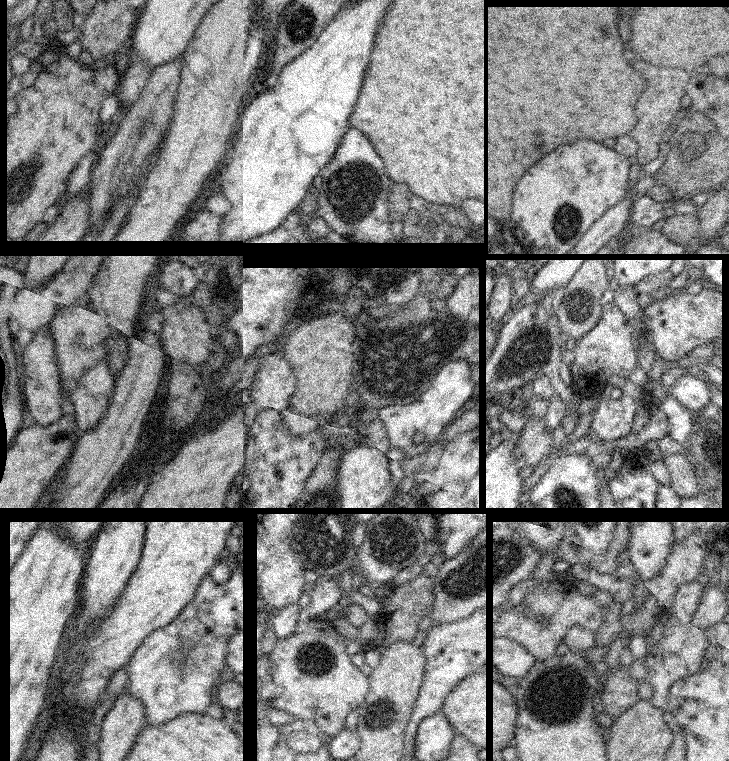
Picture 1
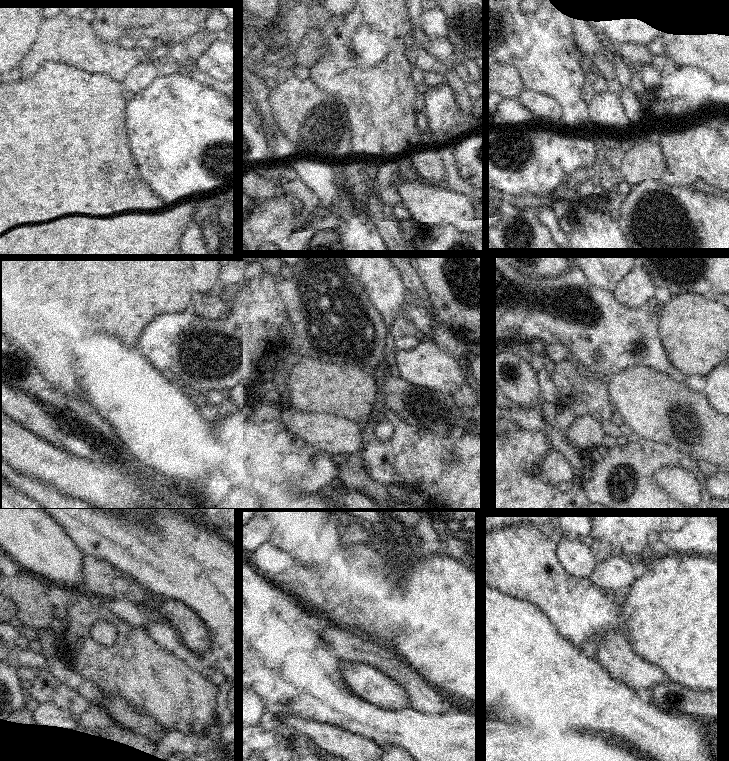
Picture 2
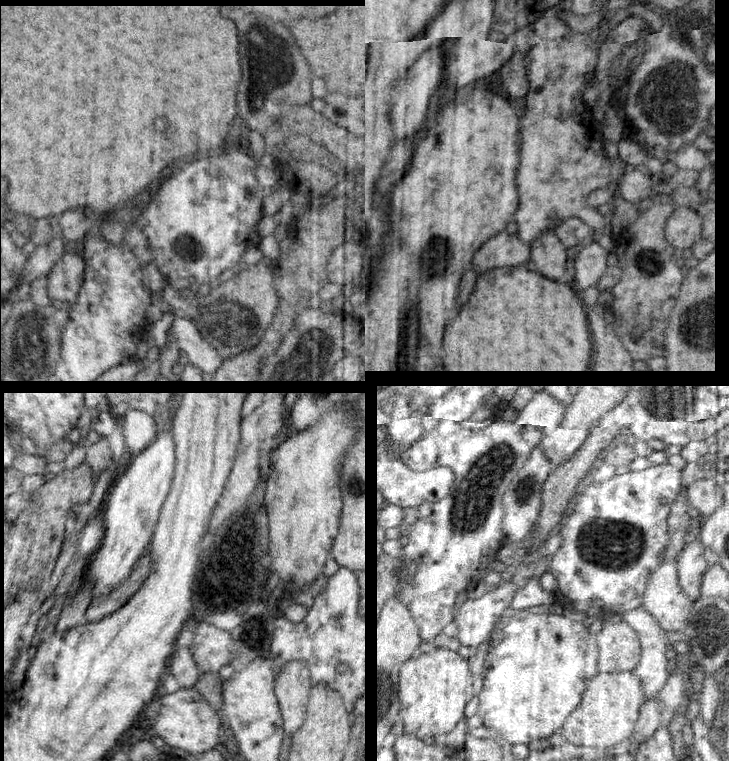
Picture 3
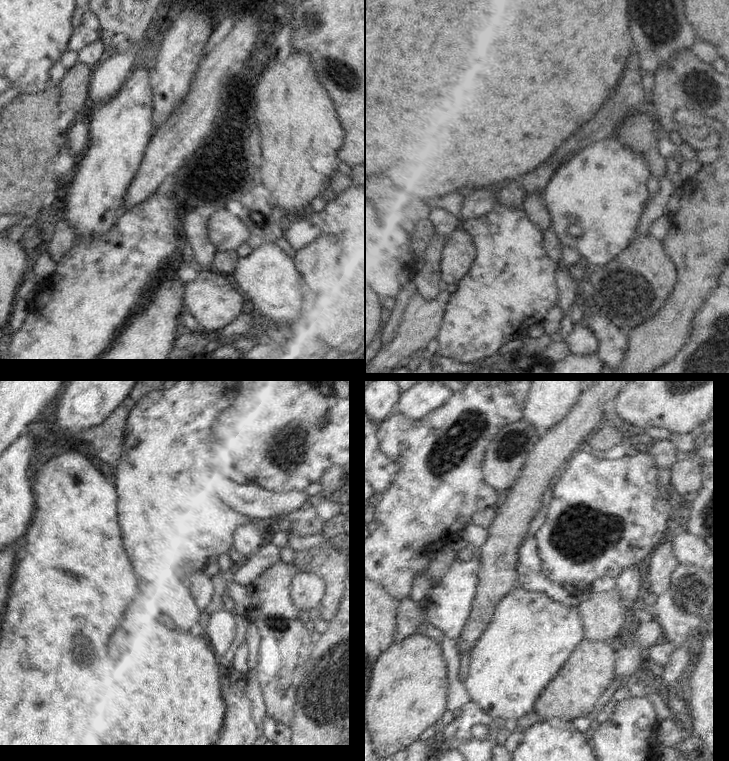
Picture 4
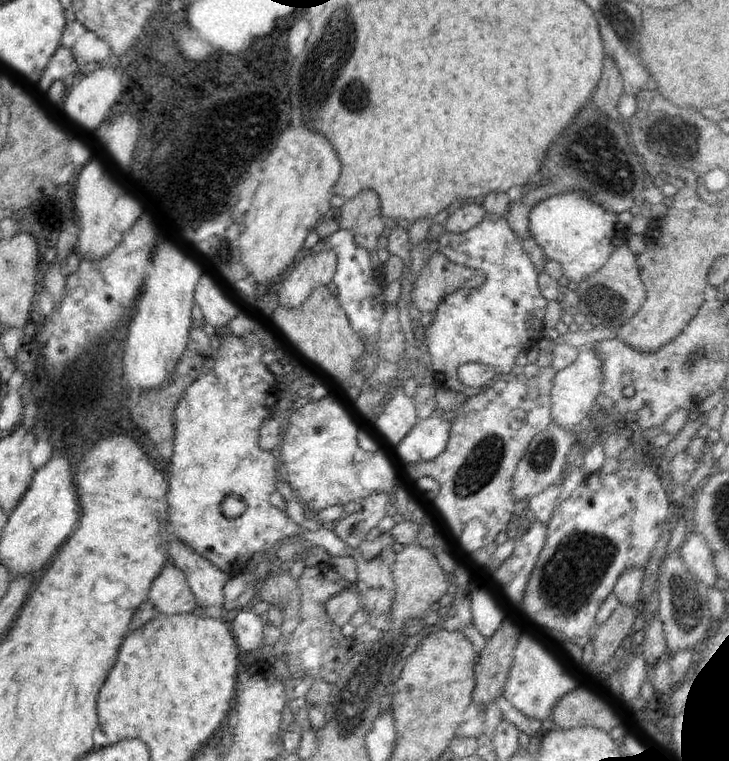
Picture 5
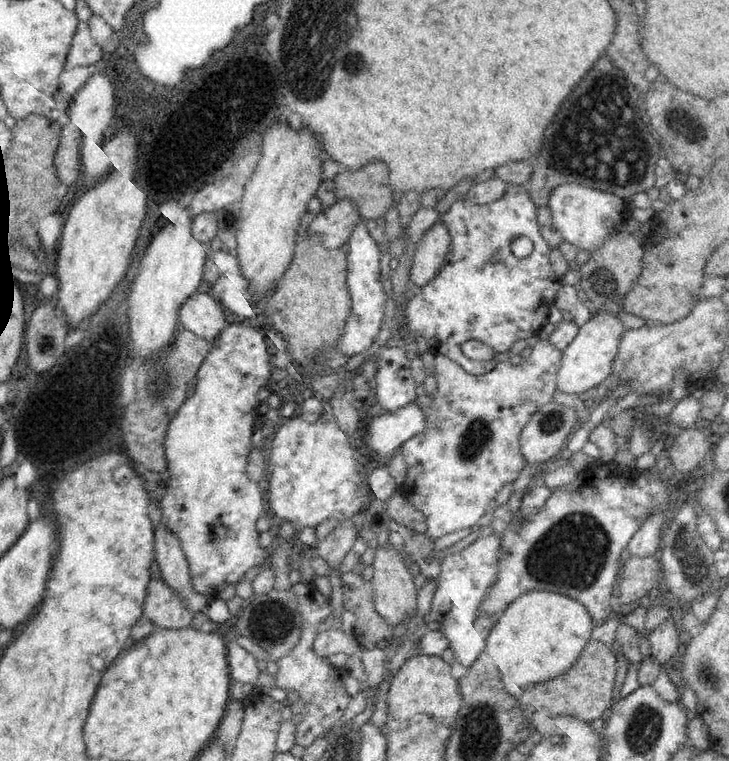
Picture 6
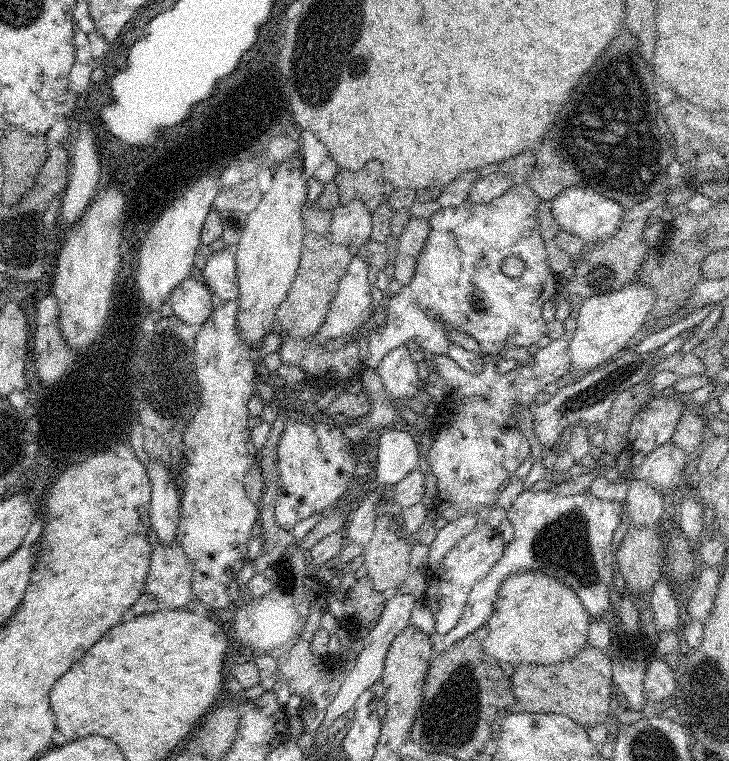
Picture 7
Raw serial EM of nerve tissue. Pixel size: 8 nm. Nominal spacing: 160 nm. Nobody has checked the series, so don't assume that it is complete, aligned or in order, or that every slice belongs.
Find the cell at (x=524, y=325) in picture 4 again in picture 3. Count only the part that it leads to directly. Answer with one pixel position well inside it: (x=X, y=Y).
(x=111, y=313)

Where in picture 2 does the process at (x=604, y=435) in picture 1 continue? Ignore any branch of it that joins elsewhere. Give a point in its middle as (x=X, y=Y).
(x=443, y=112)

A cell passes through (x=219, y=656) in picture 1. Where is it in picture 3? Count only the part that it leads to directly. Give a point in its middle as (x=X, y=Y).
(x=562, y=160)

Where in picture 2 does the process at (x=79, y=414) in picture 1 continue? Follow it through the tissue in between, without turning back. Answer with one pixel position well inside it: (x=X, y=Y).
(x=371, y=684)

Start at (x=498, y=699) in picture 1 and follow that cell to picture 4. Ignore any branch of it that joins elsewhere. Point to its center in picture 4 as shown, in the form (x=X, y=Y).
(x=407, y=698)

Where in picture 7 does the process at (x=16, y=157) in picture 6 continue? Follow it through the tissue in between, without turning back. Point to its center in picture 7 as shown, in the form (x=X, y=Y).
(x=21, y=155)

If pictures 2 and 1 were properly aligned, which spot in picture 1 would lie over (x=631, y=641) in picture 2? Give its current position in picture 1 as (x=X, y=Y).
(x=154, y=707)

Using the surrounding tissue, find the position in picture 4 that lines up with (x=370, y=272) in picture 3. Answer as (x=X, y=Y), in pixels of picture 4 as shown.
(x=18, y=649)

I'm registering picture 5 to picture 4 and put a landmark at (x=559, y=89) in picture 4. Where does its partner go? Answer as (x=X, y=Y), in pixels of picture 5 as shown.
(x=534, y=116)

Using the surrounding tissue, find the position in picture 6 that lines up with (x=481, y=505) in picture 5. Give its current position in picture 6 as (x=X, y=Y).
(x=473, y=480)

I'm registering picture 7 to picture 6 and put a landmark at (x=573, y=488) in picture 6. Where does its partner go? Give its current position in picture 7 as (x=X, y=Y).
(x=569, y=485)

